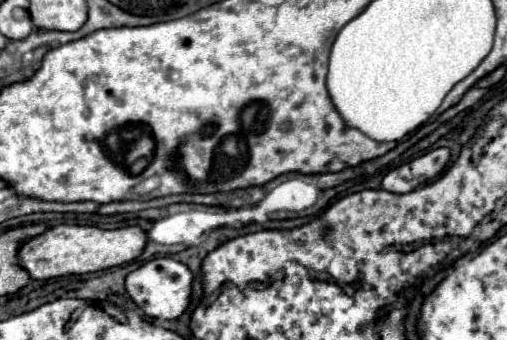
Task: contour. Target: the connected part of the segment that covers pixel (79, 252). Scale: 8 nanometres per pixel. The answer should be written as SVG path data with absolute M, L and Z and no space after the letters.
M57 225L27 241L19 251L19 263L33 279L53 279L63 275L83 275L111 269L137 259L147 245L147 233L139 225L103 231L99 227Z

